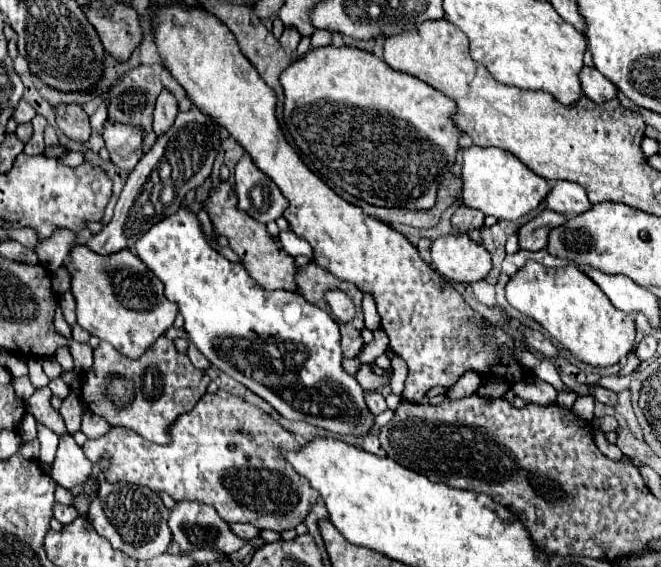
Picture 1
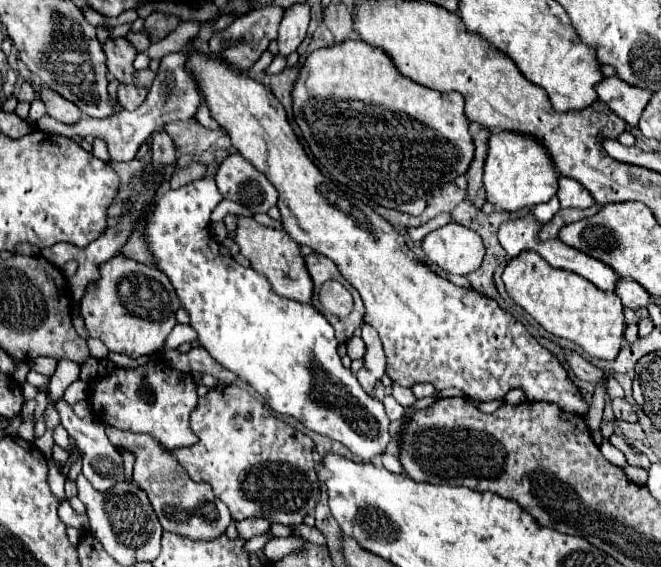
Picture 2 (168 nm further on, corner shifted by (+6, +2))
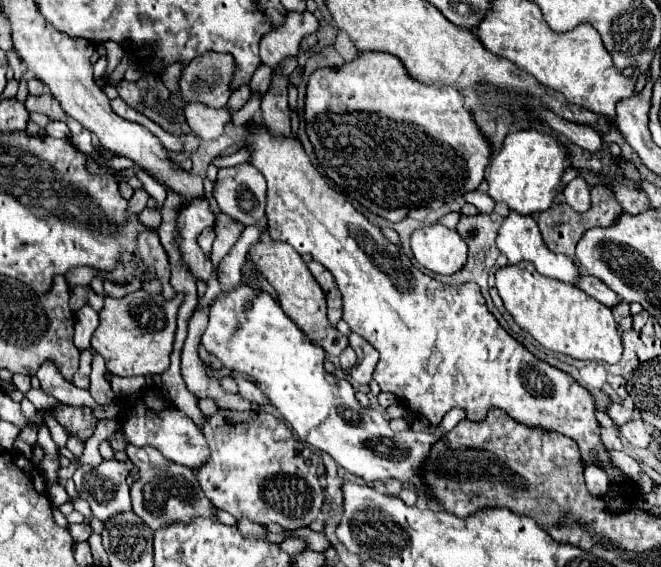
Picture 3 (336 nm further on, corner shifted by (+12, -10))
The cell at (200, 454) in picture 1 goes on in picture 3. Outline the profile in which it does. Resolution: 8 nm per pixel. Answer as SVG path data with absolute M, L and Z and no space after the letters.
M230 410L230 418L226 412L204 416L200 430L210 446L210 456L202 466L196 468L196 478L216 510L230 512L236 520L248 518L258 524L278 522L286 530L310 526L318 518L324 504L324 464L316 452L312 452L304 442L298 442L292 436L292 430L286 426L284 420L262 410Z

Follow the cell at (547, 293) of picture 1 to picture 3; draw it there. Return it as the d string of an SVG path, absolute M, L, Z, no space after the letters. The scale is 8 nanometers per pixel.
M528 262L504 266L496 272L496 288L504 308L514 322L532 334L544 348L572 356L576 360L592 360L616 364L622 356L622 340L610 308L604 308L596 298L572 284L548 280Z

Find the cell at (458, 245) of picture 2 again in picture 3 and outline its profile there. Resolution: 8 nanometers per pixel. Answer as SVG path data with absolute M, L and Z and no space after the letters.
M432 224L432 226L426 226L422 230L416 230L410 238L410 246L412 246L414 258L418 260L418 264L434 274L452 276L452 274L460 272L468 260L468 246L464 244L464 240L458 236L456 230L448 230L442 224Z

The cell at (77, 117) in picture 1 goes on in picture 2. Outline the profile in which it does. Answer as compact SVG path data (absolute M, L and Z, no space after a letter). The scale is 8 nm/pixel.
M46 86L40 88L40 100L46 104L46 110L52 118L56 118L64 124L74 124L80 120L80 110L66 98L62 98L58 92L54 92Z

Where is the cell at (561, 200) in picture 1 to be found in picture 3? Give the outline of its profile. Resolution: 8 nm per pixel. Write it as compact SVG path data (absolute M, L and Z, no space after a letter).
M576 176L566 188L564 188L564 200L570 204L576 212L584 212L590 208L590 188L584 182L582 176Z

